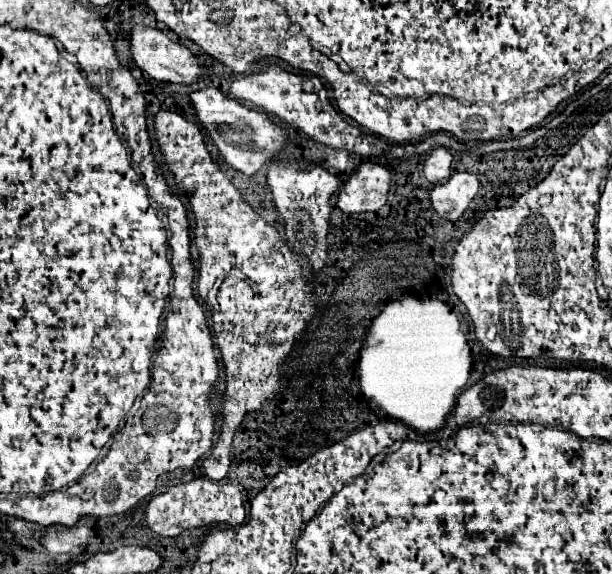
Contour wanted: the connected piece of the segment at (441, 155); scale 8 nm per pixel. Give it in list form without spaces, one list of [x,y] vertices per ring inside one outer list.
[[[444,147],[434,149],[430,153],[430,157],[426,159],[424,171],[426,171],[426,179],[430,183],[438,183],[438,181],[450,177],[452,175],[452,155],[450,155],[450,151],[444,149]]]

